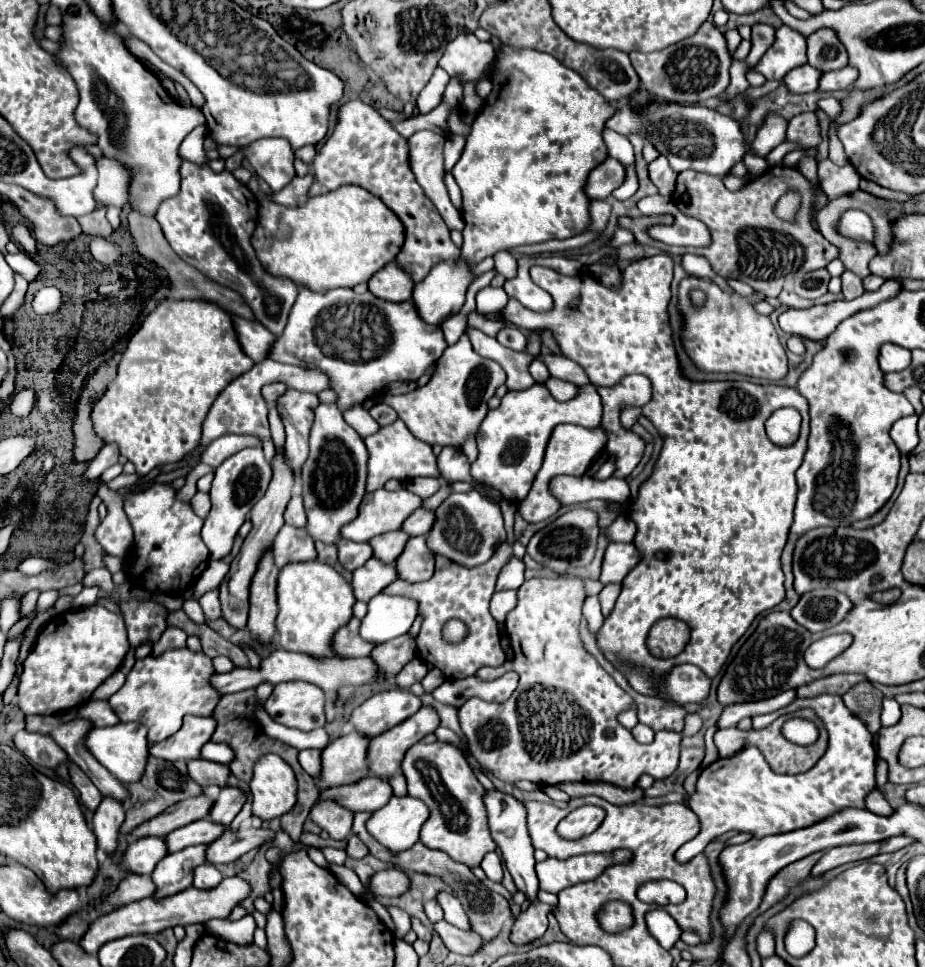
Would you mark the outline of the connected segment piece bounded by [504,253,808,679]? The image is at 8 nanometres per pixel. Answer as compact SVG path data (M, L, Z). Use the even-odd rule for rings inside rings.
M658 253L654 257L644 257L640 261L634 261L630 263L624 271L622 271L622 285L618 289L610 289L606 287L602 281L598 281L594 275L590 275L588 271L582 271L574 277L568 277L568 275L560 275L556 273L554 269L548 269L548 267L532 267L530 269L530 277L536 285L540 285L542 289L546 289L552 297L554 297L554 309L548 311L548 313L534 313L530 309L526 309L524 305L520 305L516 299L510 299L506 309L504 309L504 315L508 321L512 323L528 323L526 327L528 329L548 329L552 331L560 351L564 357L568 359L574 359L574 363L578 363L586 375L590 377L590 383L594 387L614 387L618 381L622 381L626 375L632 375L632 373L642 373L650 379L652 383L652 399L648 405L640 407L640 409L626 409L622 411L620 415L620 423L624 429L630 429L636 419L640 415L644 415L646 419L652 421L652 425L656 427L658 435L662 437L662 451L660 451L660 457L654 465L654 471L652 475L640 485L638 489L638 495L634 501L630 501L630 509L626 507L626 515L632 517L632 521L636 523L636 537L634 537L634 545L638 547L642 559L640 563L624 577L622 581L622 593L614 605L614 609L610 611L610 615L606 617L596 641L598 641L598 647L602 649L604 657L616 665L620 661L632 661L634 665L638 667L644 667L644 669L650 669L654 673L664 673L668 669L672 669L674 665L680 665L680 663L692 663L696 667L700 667L710 679L718 675L718 671L722 669L722 665L726 663L728 655L730 655L730 649L732 645L746 633L746 629L750 627L750 623L756 619L756 615L760 615L762 611L768 611L772 609L774 605L778 605L782 599L784 599L784 573L782 573L782 567L780 567L780 555L782 555L782 549L788 541L788 533L790 533L790 527L792 527L792 513L794 513L794 503L796 503L796 469L800 467L802 463L802 455L806 451L806 441L808 441L808 403L802 395L794 393L794 389L786 389L786 387L778 387L778 385L756 385L756 383L750 383L746 379L740 379L740 381L692 381L688 377L682 375L682 367L680 367L680 361L678 361L678 353L676 353L676 347L674 347L674 339L672 339L672 327L670 327L670 313L668 313L668 305L670 305L670 299L672 299L672 293L670 293L670 281L672 281L672 257L666 255L666 253ZM578 299L578 305L572 307L570 303ZM780 407L794 407L802 413L802 431L800 431L800 437L794 445L790 447L778 447L774 445L768 435L766 435L766 419ZM656 551L668 551L668 559L666 561L656 561ZM664 617L674 617L674 619L680 619L684 621L690 629L692 629L692 637L686 645L686 649L676 655L676 657L670 657L670 659L660 659L660 657L654 657L650 655L648 647L646 647L646 639L648 639L648 633L650 633L650 627L664 619Z

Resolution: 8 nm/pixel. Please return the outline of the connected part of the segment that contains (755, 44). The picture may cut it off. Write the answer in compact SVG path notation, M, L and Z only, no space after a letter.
M754 25L752 27L752 49L746 57L746 65L756 65L762 57L762 53L774 43L776 29L772 25Z

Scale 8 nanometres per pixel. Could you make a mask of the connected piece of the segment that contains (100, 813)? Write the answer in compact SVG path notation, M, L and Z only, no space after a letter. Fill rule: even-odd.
M102 797L96 813L94 813L94 835L98 845L106 849L106 853L114 853L118 841L118 827L124 821L122 803L112 797Z

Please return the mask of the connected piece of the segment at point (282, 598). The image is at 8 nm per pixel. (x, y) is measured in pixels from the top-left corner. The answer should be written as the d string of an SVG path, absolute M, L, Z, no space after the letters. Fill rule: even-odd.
M314 559L288 563L280 569L278 575L278 617L276 617L276 633L278 647L310 653L316 657L332 657L330 639L338 627L346 625L352 617L352 605L356 603L350 583L330 565Z

